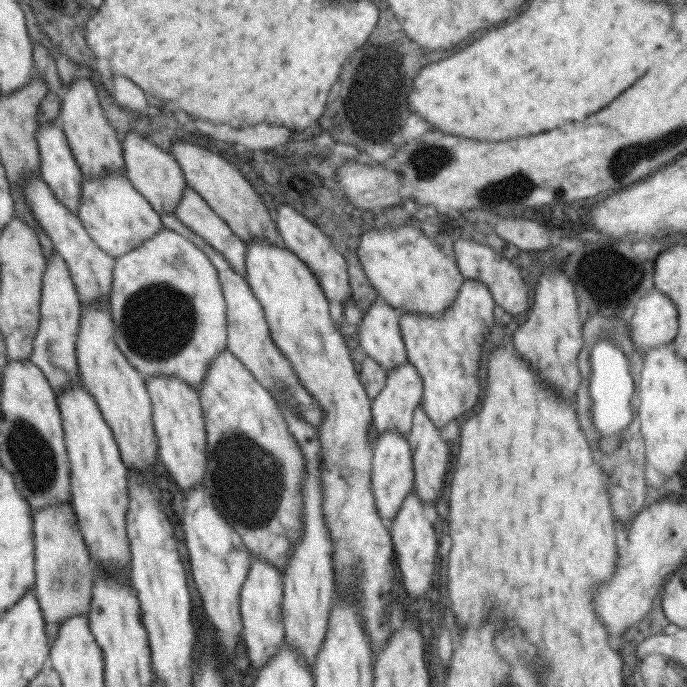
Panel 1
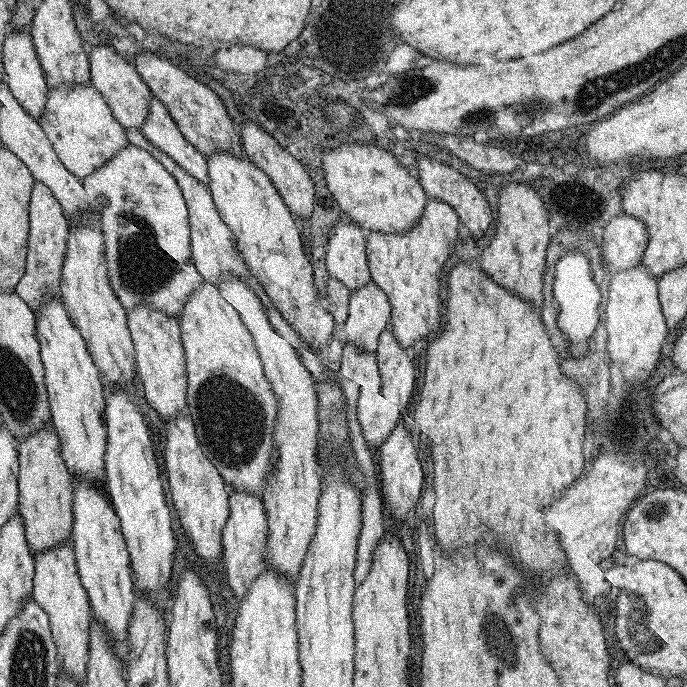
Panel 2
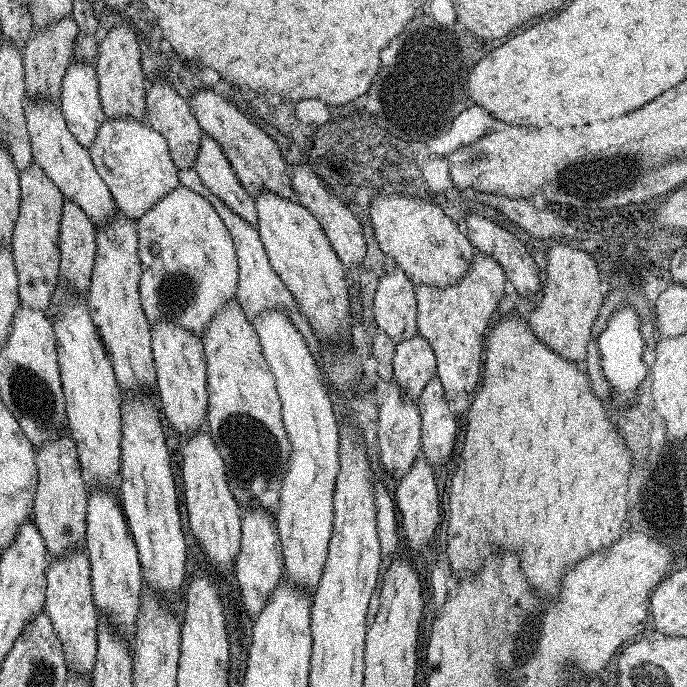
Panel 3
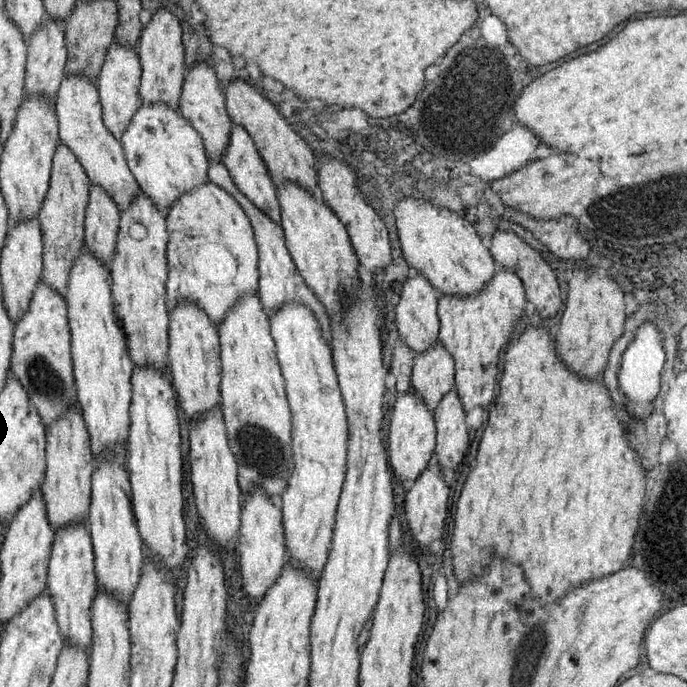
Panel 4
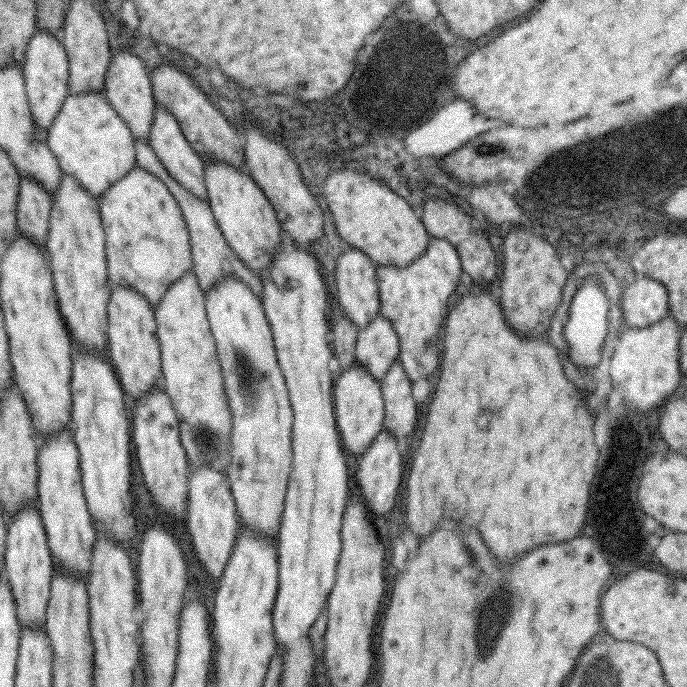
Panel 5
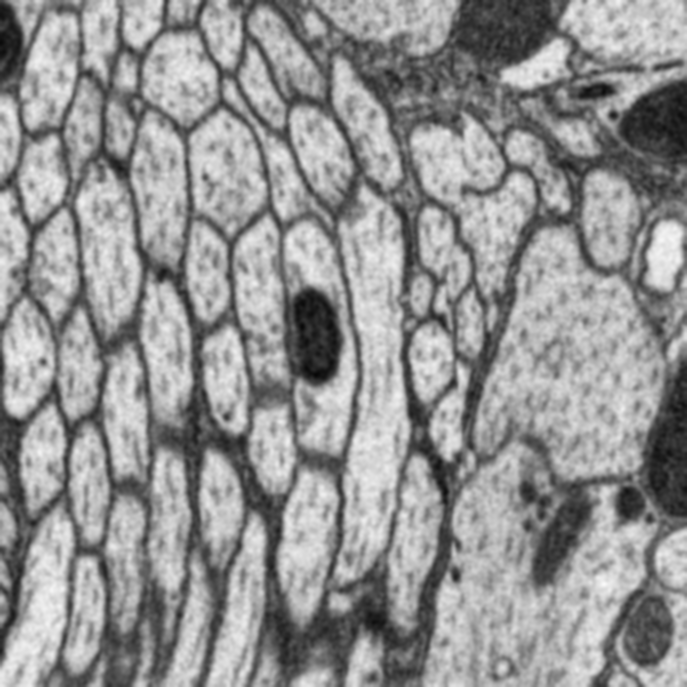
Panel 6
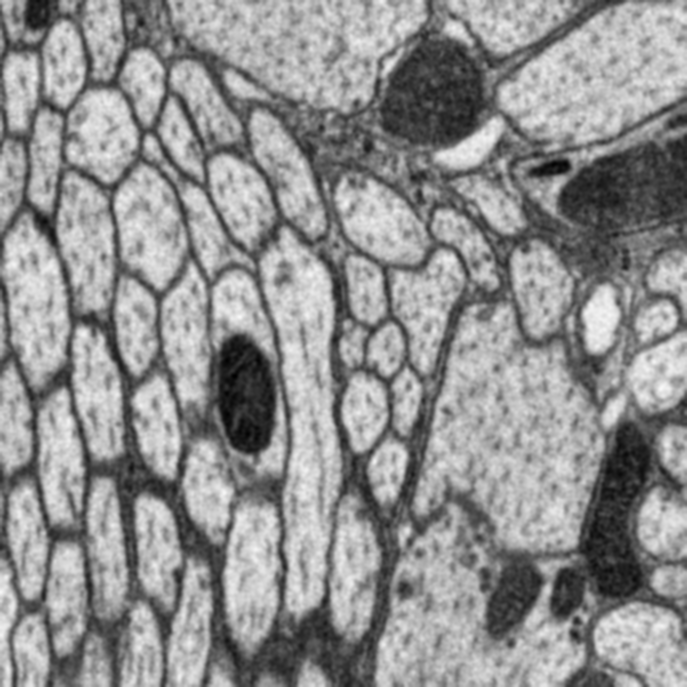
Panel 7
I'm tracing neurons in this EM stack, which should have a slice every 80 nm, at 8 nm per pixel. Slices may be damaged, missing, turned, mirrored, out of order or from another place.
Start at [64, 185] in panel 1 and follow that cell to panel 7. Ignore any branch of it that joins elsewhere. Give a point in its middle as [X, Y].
[65, 64]

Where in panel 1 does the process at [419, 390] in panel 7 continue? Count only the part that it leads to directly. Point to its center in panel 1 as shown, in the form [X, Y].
[430, 454]

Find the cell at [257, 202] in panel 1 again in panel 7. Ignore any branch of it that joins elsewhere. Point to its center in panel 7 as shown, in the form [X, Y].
[189, 80]

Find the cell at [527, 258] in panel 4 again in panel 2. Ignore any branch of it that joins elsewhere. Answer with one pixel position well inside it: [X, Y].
[438, 181]

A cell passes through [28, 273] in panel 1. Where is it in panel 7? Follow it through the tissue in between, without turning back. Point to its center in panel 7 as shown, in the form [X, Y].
[6, 188]

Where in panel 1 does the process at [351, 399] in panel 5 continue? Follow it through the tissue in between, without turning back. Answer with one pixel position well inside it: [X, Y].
[392, 472]

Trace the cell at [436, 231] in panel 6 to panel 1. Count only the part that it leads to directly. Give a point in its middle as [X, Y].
[380, 337]

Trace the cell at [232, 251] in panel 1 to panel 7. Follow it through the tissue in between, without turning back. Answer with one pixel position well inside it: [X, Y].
[179, 143]

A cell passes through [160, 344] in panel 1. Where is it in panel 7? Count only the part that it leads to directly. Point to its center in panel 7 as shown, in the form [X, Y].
[154, 241]

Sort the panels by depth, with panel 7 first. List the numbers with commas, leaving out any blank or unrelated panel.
7, 6, 5, 4, 3, 2, 1

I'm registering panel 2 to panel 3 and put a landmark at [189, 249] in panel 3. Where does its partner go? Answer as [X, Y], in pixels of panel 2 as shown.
[137, 198]

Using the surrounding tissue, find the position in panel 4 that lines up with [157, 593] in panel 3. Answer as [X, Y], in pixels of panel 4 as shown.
[156, 593]

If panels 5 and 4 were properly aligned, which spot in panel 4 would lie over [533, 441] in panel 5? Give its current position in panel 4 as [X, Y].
[585, 468]

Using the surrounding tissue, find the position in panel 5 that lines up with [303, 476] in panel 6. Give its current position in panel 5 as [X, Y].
[241, 521]

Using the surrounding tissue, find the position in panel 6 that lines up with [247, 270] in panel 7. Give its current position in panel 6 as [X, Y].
[319, 206]

